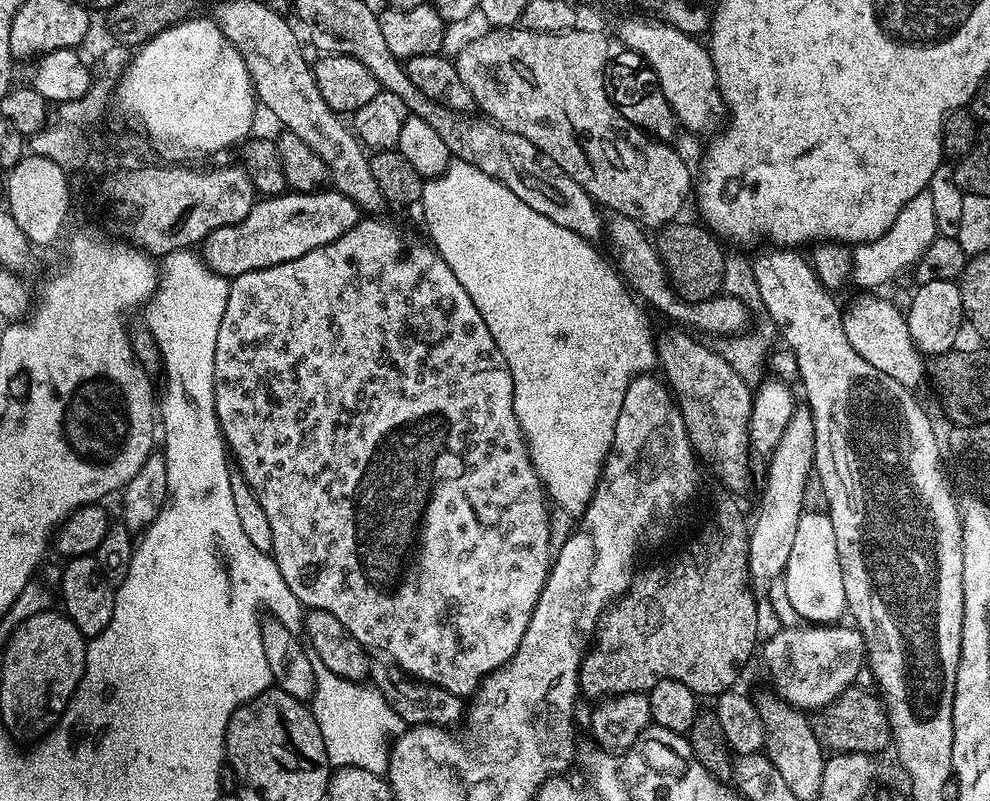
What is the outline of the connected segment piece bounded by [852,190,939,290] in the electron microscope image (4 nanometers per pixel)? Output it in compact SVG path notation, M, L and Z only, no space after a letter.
M925 190L903 207L895 219L894 226L882 238L859 244L853 249L853 281L864 290L879 289L876 287L892 281L906 268L911 269L938 235L934 198Z

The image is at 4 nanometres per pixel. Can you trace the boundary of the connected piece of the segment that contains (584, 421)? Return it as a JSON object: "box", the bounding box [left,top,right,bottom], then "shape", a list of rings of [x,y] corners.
{"box":[418,158,658,518],"shape":[[[452,158],[442,175],[425,183],[418,208],[419,211],[424,211],[424,220],[428,223],[427,239],[444,259],[446,266],[454,270],[454,278],[462,282],[462,290],[470,294],[470,302],[478,306],[478,314],[482,314],[486,330],[490,330],[498,350],[502,350],[502,358],[506,358],[506,366],[510,366],[514,382],[514,414],[518,418],[518,426],[524,431],[524,440],[528,444],[528,453],[532,456],[532,465],[544,483],[544,489],[551,503],[555,507],[557,504],[568,516],[573,518],[583,516],[589,502],[592,501],[596,484],[604,473],[608,451],[612,449],[614,426],[618,426],[618,414],[622,414],[622,398],[626,398],[626,386],[630,386],[635,376],[651,373],[658,364],[654,332],[648,329],[648,320],[644,317],[645,309],[638,303],[637,297],[630,291],[619,271],[611,263],[608,265],[592,249],[595,247],[589,241],[581,238],[574,230],[558,226],[558,222],[550,222],[550,218],[538,214],[538,210],[530,210],[530,206],[526,206],[526,202],[522,202],[522,198],[518,198],[514,190],[502,186],[502,182],[490,178],[490,174],[482,174],[482,170],[478,170],[478,166],[470,166],[470,162]]]}

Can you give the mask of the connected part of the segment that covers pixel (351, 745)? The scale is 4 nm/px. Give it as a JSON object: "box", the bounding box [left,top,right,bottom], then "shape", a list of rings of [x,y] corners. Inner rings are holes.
{"box":[312,659,406,775],"shape":[[[315,659],[315,690],[312,706],[328,761],[336,766],[336,756],[352,756],[344,766],[364,769],[368,773],[385,775],[394,739],[403,735],[406,728],[392,704],[375,687],[346,680],[334,674],[323,662]],[[356,720],[364,720],[364,728],[356,732]],[[368,760],[368,764],[364,764]]]}

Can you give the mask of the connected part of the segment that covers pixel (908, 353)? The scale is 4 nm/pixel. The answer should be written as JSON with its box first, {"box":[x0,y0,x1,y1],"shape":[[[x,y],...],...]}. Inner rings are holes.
{"box":[843,292,927,389],"shape":[[[872,292],[861,293],[843,311],[843,328],[846,336],[859,357],[866,359],[870,366],[901,382],[910,389],[917,389],[927,377],[927,363],[910,337],[907,315],[892,302]]]}

